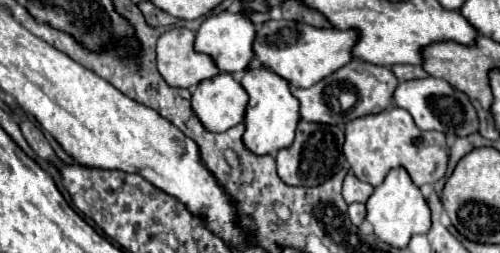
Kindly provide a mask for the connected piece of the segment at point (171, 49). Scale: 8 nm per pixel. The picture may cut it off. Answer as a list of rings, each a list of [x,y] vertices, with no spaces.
[[[185,27],[165,31],[157,41],[157,69],[167,85],[193,89],[219,73],[209,55],[193,49],[195,33]]]

